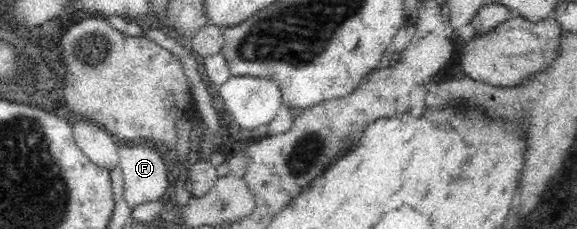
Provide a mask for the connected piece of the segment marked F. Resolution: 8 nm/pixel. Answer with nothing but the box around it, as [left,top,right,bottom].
[118,143,169,211]

